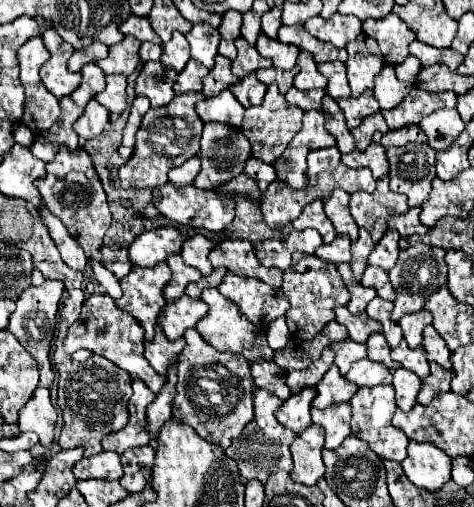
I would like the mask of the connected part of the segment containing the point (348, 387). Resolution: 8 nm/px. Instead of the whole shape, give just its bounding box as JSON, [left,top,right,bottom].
[313,365,357,409]

